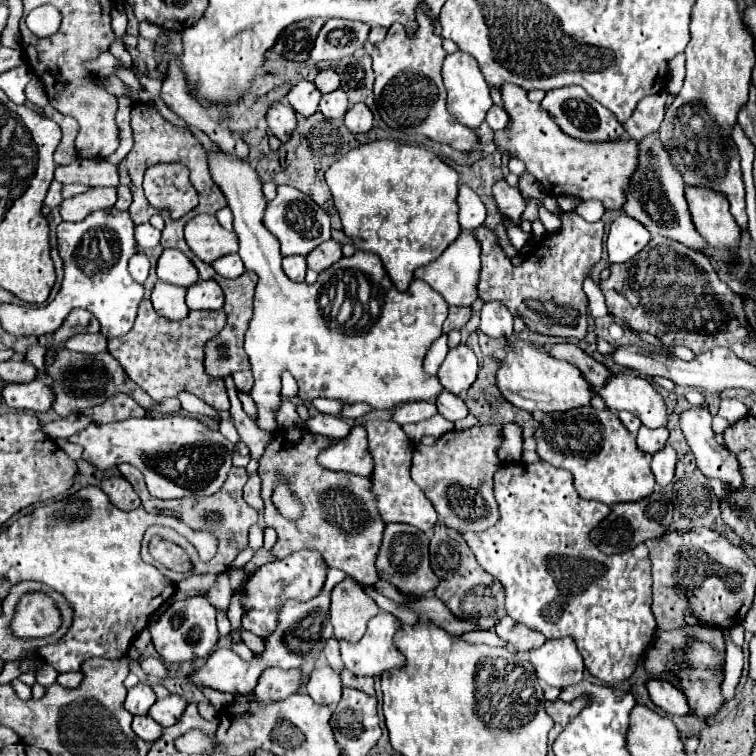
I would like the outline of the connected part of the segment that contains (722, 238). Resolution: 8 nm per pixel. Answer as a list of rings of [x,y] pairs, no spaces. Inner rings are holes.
[[[685,188],[689,212],[695,230],[713,248],[737,248],[741,240],[739,226],[729,212],[729,204],[723,194],[705,188]]]

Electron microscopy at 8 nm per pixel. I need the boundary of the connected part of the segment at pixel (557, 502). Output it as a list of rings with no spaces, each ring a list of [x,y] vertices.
[[[543,460],[537,462],[537,464],[531,464],[531,466],[529,466],[529,464],[507,464],[507,466],[503,466],[503,468],[495,474],[493,480],[495,480],[495,498],[497,498],[499,512],[501,512],[499,522],[497,522],[493,528],[485,530],[485,532],[465,532],[463,538],[465,538],[465,542],[469,544],[469,548],[473,550],[477,562],[481,564],[481,568],[487,570],[489,574],[493,574],[493,576],[505,586],[505,590],[507,590],[507,598],[505,598],[507,614],[509,614],[513,620],[517,620],[519,624],[525,624],[525,626],[529,626],[529,628],[541,632],[547,640],[559,640],[559,638],[565,638],[565,636],[573,638],[575,644],[577,644],[577,648],[579,648],[579,654],[581,654],[583,660],[585,660],[585,668],[589,670],[591,676],[595,676],[595,678],[601,680],[603,684],[613,686],[613,684],[619,684],[619,682],[627,680],[627,678],[635,672],[635,668],[637,668],[637,664],[639,664],[639,660],[641,660],[641,654],[643,654],[645,648],[651,644],[653,634],[655,634],[655,616],[653,616],[653,612],[651,612],[651,560],[649,560],[649,552],[647,552],[645,544],[640,544],[637,548],[631,548],[631,550],[620,552],[619,554],[615,554],[615,556],[603,554],[603,552],[591,542],[589,532],[591,532],[591,528],[595,528],[605,516],[611,514],[611,508],[609,508],[607,504],[603,504],[603,502],[583,500],[583,498],[577,494],[575,486],[573,486],[571,472],[567,472],[567,470],[555,468],[555,466],[551,466],[551,464],[543,462]]]

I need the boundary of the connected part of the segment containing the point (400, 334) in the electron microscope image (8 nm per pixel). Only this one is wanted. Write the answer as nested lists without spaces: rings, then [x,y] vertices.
[[[209,154],[209,168],[211,168],[211,176],[215,180],[215,184],[221,188],[221,192],[227,198],[229,208],[233,210],[235,216],[235,234],[239,236],[239,256],[245,264],[247,270],[253,270],[259,276],[259,284],[255,290],[255,312],[253,318],[249,322],[249,330],[245,334],[245,352],[249,356],[251,362],[251,370],[255,376],[255,386],[251,390],[251,396],[257,404],[257,412],[259,412],[259,422],[257,426],[263,430],[273,430],[276,428],[273,412],[281,404],[282,397],[279,396],[279,380],[281,374],[285,370],[289,370],[295,380],[299,382],[299,390],[301,390],[301,400],[311,404],[313,396],[317,398],[335,398],[335,400],[343,400],[347,404],[355,404],[355,402],[363,402],[369,404],[375,410],[391,410],[397,404],[403,404],[407,400],[431,400],[435,396],[439,396],[439,392],[443,392],[439,378],[429,376],[423,372],[423,358],[425,352],[429,350],[429,346],[443,334],[441,326],[447,318],[447,302],[443,300],[441,294],[437,294],[429,284],[421,282],[421,280],[413,280],[411,286],[405,292],[397,292],[389,280],[389,276],[383,270],[383,264],[379,260],[379,256],[371,254],[371,252],[361,252],[357,250],[351,258],[341,258],[339,262],[335,262],[329,270],[323,270],[319,274],[319,278],[325,278],[325,284],[329,280],[329,276],[343,276],[343,272],[347,270],[355,270],[361,272],[369,278],[369,284],[379,290],[383,294],[383,306],[381,306],[381,314],[379,318],[363,332],[359,334],[359,344],[363,346],[347,346],[347,336],[345,332],[339,332],[339,328],[331,328],[329,322],[323,322],[323,312],[319,306],[319,298],[323,292],[323,282],[317,280],[315,284],[305,284],[305,282],[291,282],[283,268],[281,268],[281,252],[279,252],[279,242],[277,238],[263,226],[263,212],[265,212],[265,198],[261,194],[261,182],[257,178],[257,172],[249,166],[247,160],[237,160],[233,156],[227,154]]]

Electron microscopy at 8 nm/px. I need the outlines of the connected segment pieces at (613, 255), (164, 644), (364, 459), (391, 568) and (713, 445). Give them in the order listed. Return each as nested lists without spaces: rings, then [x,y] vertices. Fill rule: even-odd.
[[[621,214],[613,220],[607,236],[609,262],[627,262],[649,242],[651,234],[635,218]]]
[[[193,596],[171,604],[165,610],[165,614],[159,618],[159,622],[149,628],[149,632],[161,658],[169,662],[179,662],[179,664],[195,658],[207,658],[219,638],[219,632],[215,626],[215,608],[203,596]]]
[[[353,426],[345,438],[339,438],[335,444],[329,444],[319,452],[319,464],[329,470],[343,470],[349,474],[369,476],[373,460],[367,452],[367,434],[363,426]]]
[[[387,524],[383,530],[381,548],[375,558],[375,568],[381,578],[391,582],[395,588],[411,594],[433,592],[439,584],[439,578],[429,566],[429,536],[409,524]]]
[[[691,408],[679,416],[679,426],[689,448],[695,454],[699,470],[707,478],[717,478],[723,484],[741,488],[743,480],[739,474],[739,462],[735,456],[717,444],[711,430],[711,412],[707,408]]]

